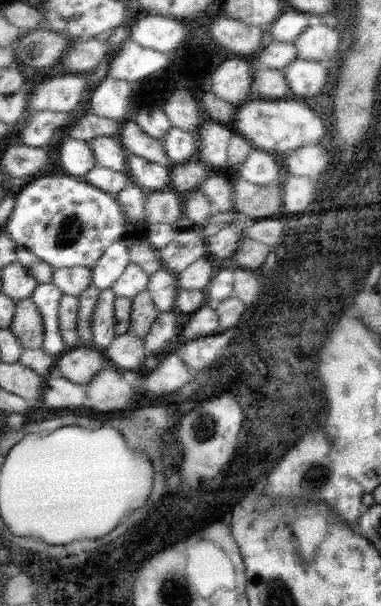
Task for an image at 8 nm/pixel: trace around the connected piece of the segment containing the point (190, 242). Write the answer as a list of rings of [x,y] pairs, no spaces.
[[[181,226],[174,240],[159,250],[164,268],[174,274],[184,272],[198,258],[207,255],[204,239],[194,233],[194,227]]]

